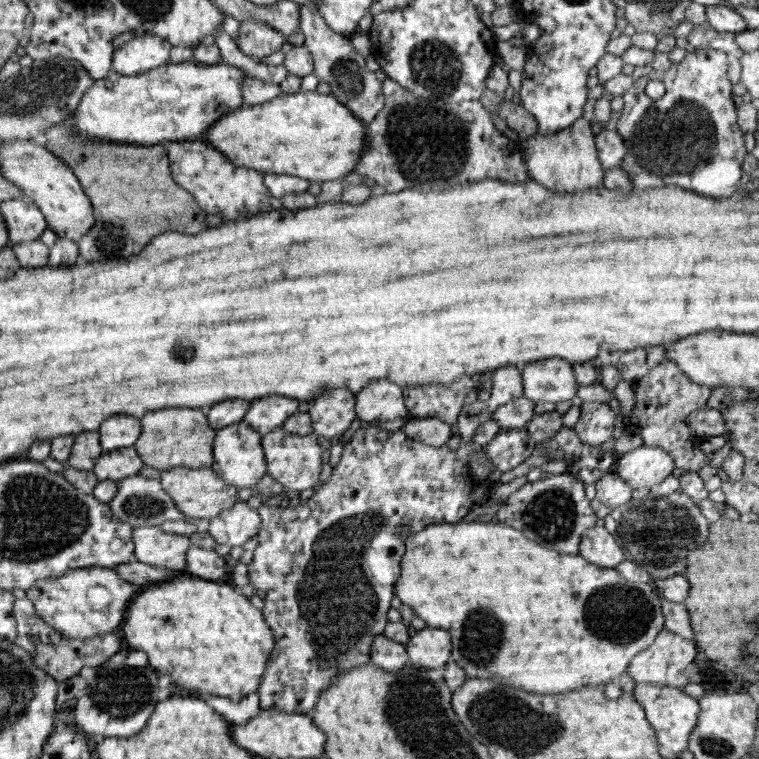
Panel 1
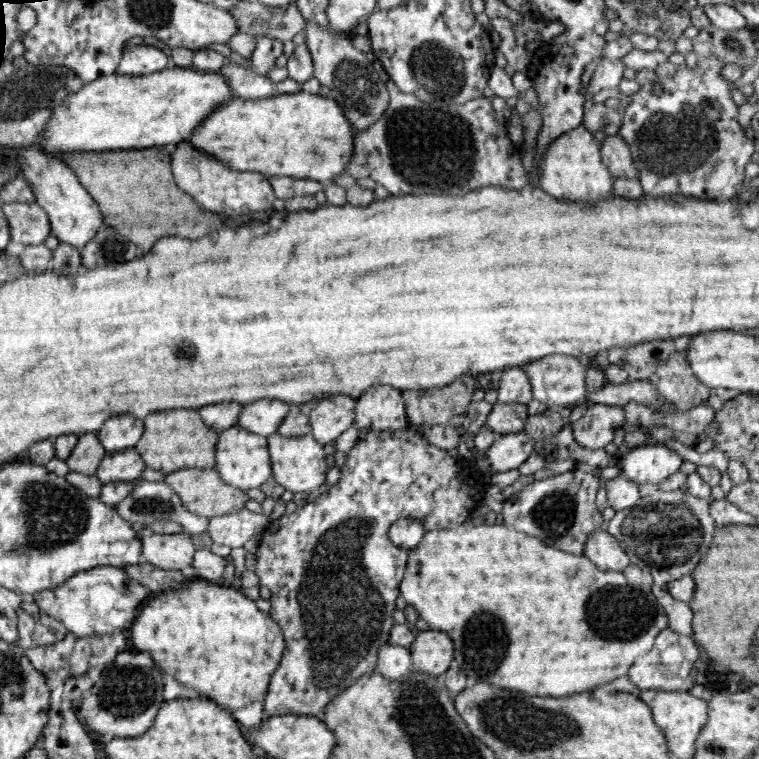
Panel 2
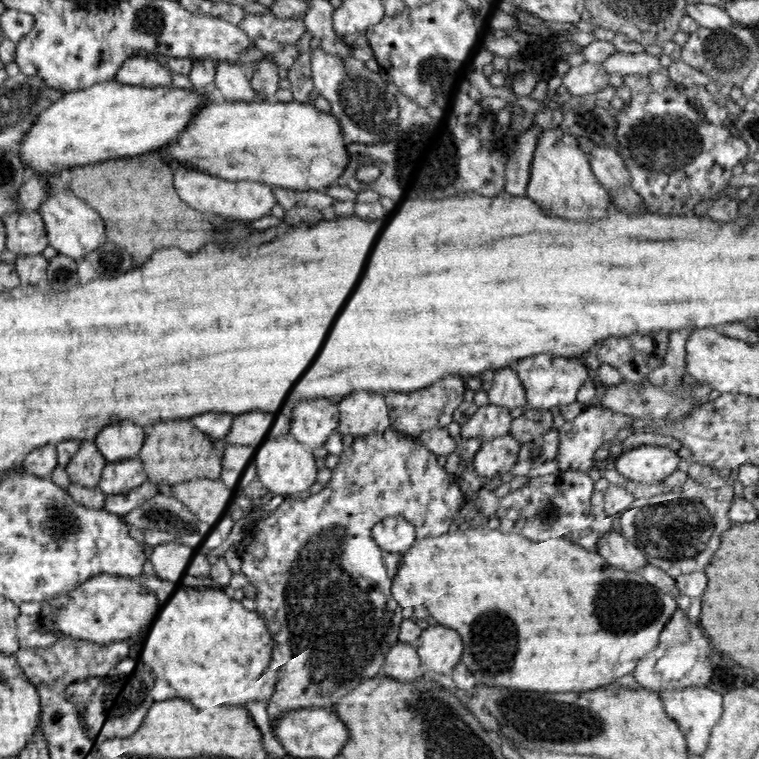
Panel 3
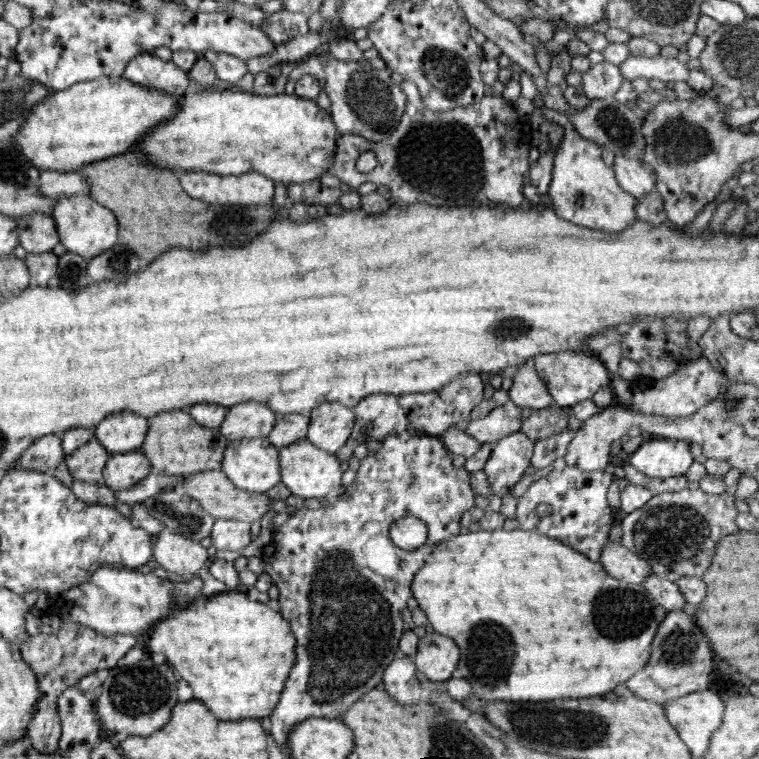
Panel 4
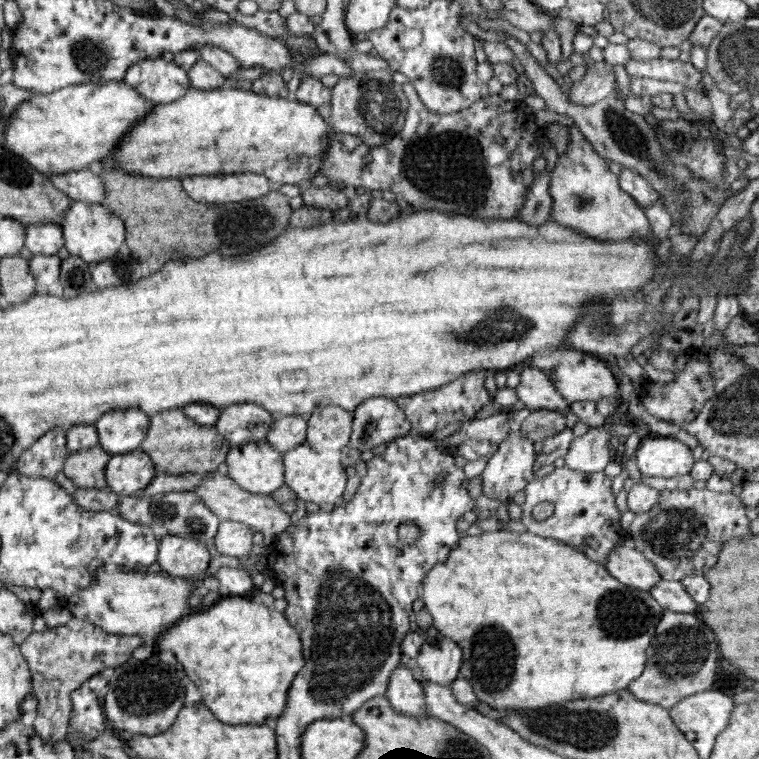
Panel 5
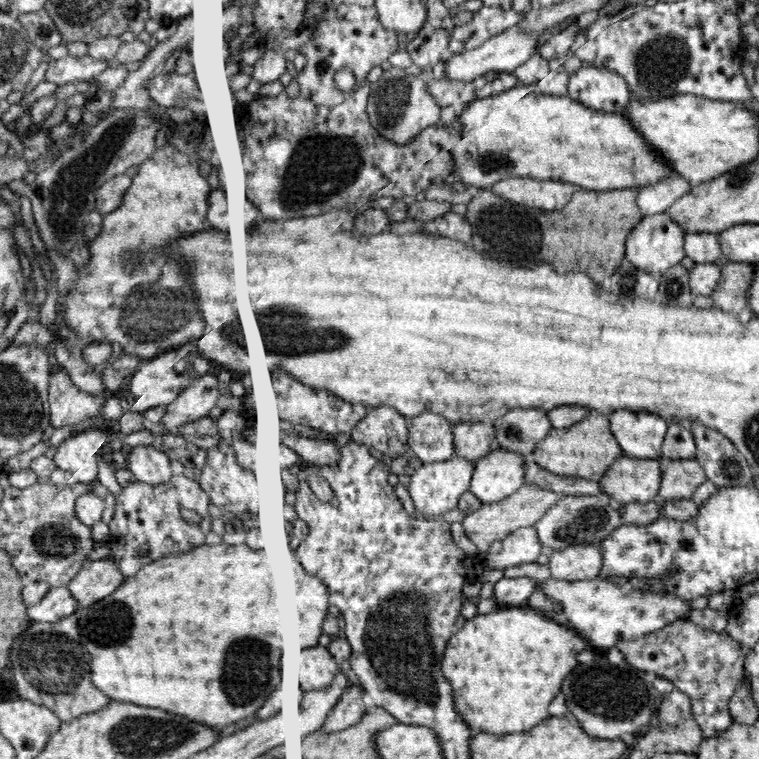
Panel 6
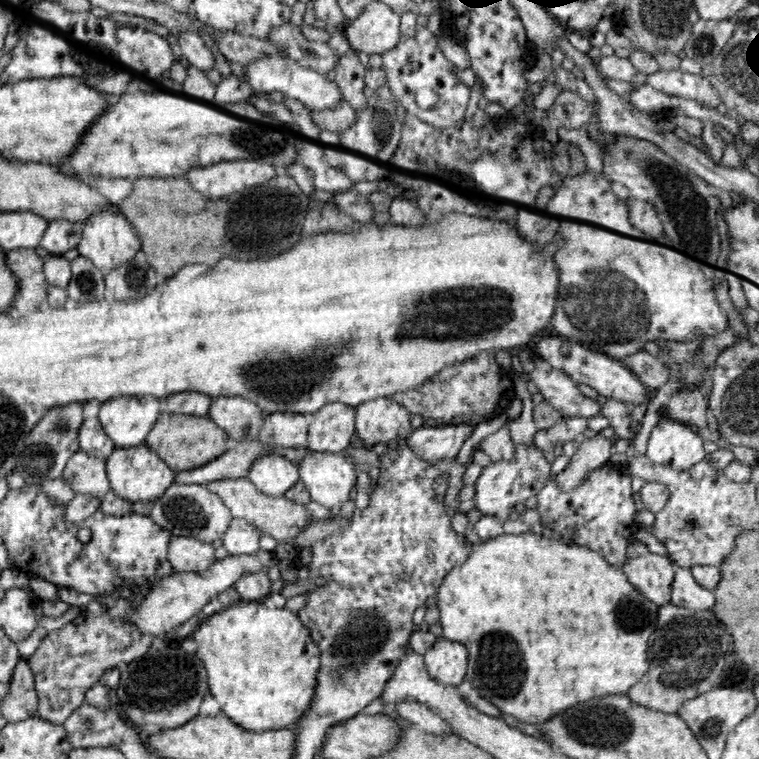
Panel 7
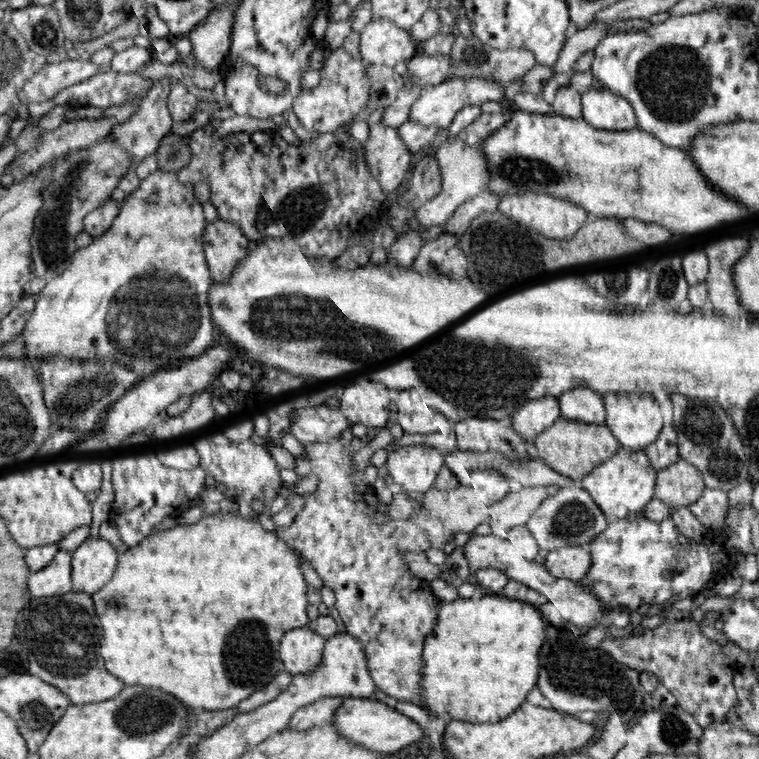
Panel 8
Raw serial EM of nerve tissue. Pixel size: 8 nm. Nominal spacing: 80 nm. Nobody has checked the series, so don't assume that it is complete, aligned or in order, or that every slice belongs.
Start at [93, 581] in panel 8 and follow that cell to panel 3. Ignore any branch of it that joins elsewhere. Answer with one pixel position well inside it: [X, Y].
[618, 552]

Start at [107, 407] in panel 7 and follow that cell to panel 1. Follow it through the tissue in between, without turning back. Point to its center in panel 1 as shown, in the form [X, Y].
[120, 432]

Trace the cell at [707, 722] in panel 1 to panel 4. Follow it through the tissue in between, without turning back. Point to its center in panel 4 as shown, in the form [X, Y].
[747, 722]

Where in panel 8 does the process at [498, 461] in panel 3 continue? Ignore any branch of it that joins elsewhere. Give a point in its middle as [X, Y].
[246, 470]

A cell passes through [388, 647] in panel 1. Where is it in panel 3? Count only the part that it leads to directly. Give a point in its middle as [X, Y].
[403, 664]

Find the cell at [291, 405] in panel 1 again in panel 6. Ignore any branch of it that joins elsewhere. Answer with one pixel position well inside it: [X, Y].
[520, 430]

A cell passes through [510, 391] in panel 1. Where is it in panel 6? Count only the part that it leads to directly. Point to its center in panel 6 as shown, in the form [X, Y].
[198, 401]

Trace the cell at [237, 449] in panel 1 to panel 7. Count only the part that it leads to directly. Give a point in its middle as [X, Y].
[272, 475]

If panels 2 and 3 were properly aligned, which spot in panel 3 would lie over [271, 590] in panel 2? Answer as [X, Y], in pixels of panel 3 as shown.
[252, 589]

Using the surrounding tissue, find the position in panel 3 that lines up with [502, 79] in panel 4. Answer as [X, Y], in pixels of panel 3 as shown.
[478, 75]

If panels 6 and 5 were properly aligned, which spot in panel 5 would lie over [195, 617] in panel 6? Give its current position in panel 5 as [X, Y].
[543, 610]

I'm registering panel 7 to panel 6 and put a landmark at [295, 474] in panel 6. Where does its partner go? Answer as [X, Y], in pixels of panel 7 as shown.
[469, 462]

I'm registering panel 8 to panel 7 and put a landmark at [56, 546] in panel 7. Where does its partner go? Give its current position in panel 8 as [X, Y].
[707, 553]

